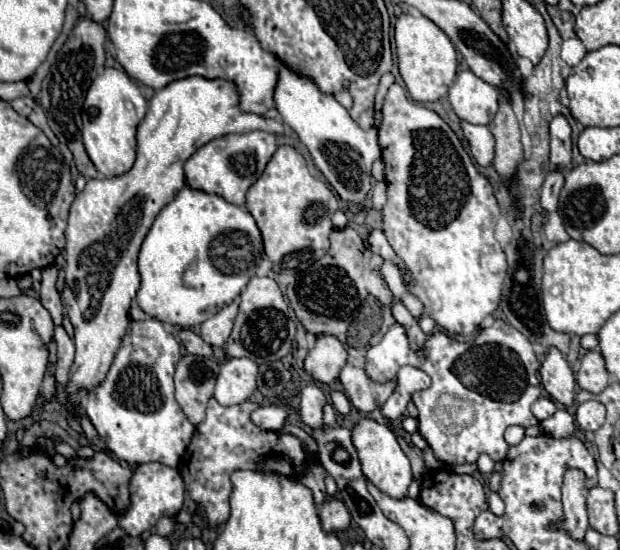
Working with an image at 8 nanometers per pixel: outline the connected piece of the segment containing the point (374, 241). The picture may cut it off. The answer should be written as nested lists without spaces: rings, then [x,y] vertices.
[[[372,229],[372,231],[368,233],[368,247],[370,247],[376,255],[394,261],[394,263],[398,265],[398,269],[404,273],[404,263],[400,263],[400,259],[396,259],[392,247],[388,245],[388,241],[386,241],[386,237],[384,237],[384,233],[382,233],[380,229]]]

